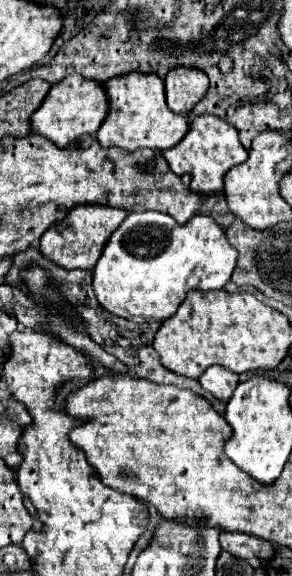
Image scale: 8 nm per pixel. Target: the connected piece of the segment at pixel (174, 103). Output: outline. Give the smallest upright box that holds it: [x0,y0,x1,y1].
[164,66,208,114]

